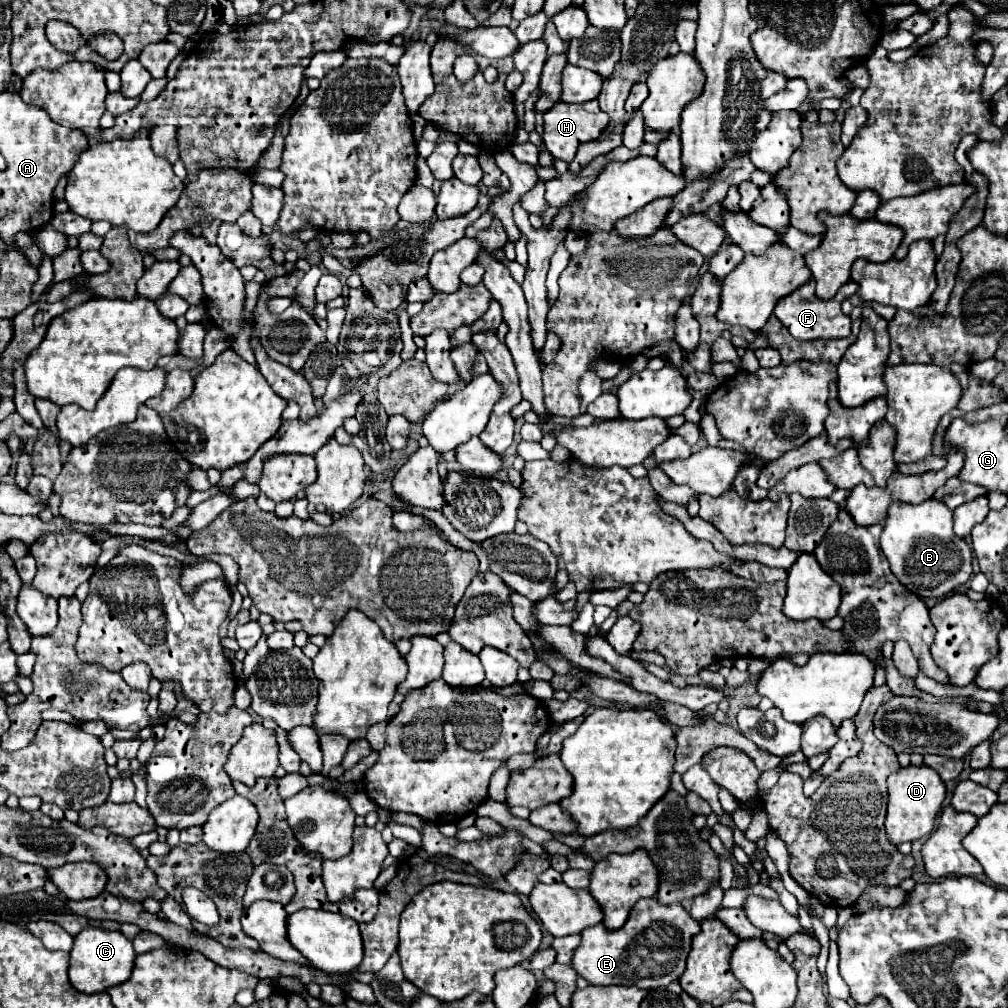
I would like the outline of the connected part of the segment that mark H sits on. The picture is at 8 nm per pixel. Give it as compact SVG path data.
M597 99L587 101L583 105L563 105L555 103L547 113L545 113L545 131L543 131L543 141L547 151L553 155L553 159L563 159L567 163L573 161L577 149L581 143L595 141L603 129L609 125L609 115L599 109Z

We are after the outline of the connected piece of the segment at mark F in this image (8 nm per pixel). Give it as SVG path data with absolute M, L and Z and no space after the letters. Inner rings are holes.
M809 281L807 285L799 287L795 293L783 297L779 301L779 305L775 307L775 315L777 319L787 327L787 331L795 337L795 339L803 339L803 341L811 341L811 339L839 339L839 337L849 337L851 335L851 319L849 315L845 315L841 311L841 303L851 297L857 291L857 283L849 281L845 283L839 293L831 299L831 301L823 301L815 295L815 283Z

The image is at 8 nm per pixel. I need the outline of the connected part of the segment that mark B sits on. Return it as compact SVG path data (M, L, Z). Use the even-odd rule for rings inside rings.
M937 499L923 505L891 505L881 533L881 551L885 553L893 575L923 599L939 599L969 581L973 567L971 547L953 533L953 511Z

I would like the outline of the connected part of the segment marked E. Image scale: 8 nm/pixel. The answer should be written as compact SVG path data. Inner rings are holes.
M655 897L641 899L631 909L621 929L611 931L599 923L581 933L573 969L591 985L635 985L639 989L667 987L683 975L691 939L699 931L699 921L695 921L681 903L663 905Z

